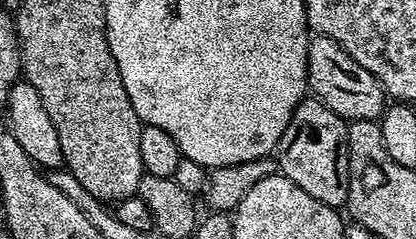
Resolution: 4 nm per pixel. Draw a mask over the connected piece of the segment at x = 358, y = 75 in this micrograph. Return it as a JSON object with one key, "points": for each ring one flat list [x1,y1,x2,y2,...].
{"points":[[311,36,308,43,308,71,306,72,308,89,313,96,326,104,329,109,336,111,342,120,378,121,386,112,388,98,382,84,372,75,372,71,364,71,348,51,327,37]]}

